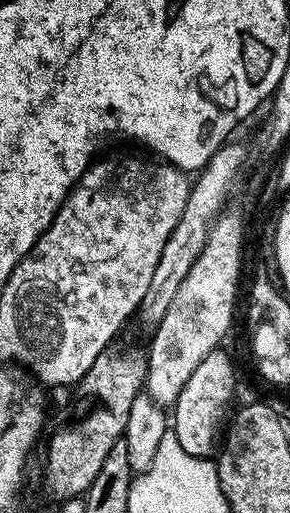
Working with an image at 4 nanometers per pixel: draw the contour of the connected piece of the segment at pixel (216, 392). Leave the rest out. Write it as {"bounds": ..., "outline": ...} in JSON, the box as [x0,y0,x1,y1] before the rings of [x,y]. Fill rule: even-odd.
{"bounds":[173,351,236,459],"outline":[[[223,351],[205,355],[197,371],[189,375],[189,383],[185,383],[181,395],[175,400],[173,406],[173,412],[175,412],[175,417],[173,413],[173,431],[177,435],[177,443],[181,443],[181,447],[185,447],[189,455],[208,459],[216,456],[217,442],[229,417],[227,408],[233,405],[236,384],[235,369]]]}

